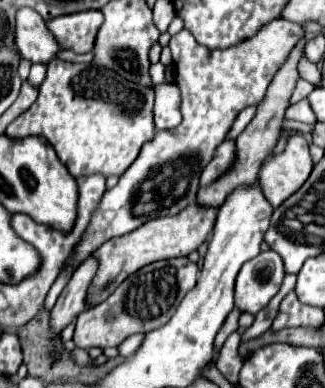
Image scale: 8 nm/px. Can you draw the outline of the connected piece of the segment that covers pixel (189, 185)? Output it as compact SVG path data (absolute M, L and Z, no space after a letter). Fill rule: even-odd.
M277 18L265 24L253 38L227 50L211 52L197 44L189 30L175 34L169 48L173 54L175 72L179 72L177 86L181 88L183 98L183 122L173 130L157 130L155 138L141 148L137 160L119 178L119 184L103 194L89 228L77 244L75 260L69 258L67 264L79 266L81 260L85 260L105 240L133 232L157 216L177 214L193 204L199 192L199 176L213 158L217 146L227 138L237 112L263 100L271 78L302 35L304 31L301 25Z

